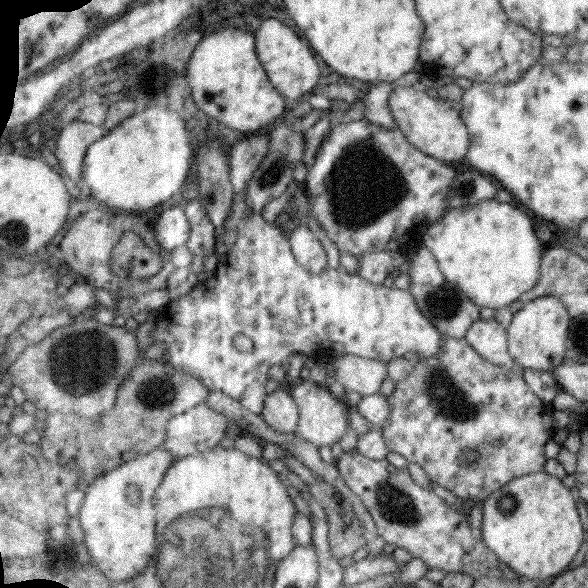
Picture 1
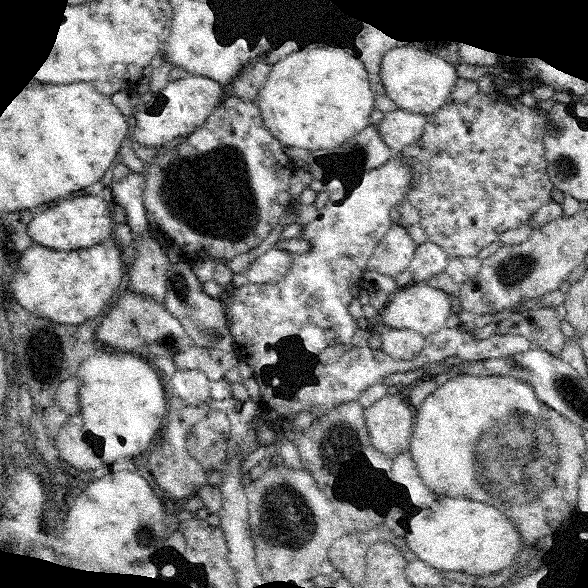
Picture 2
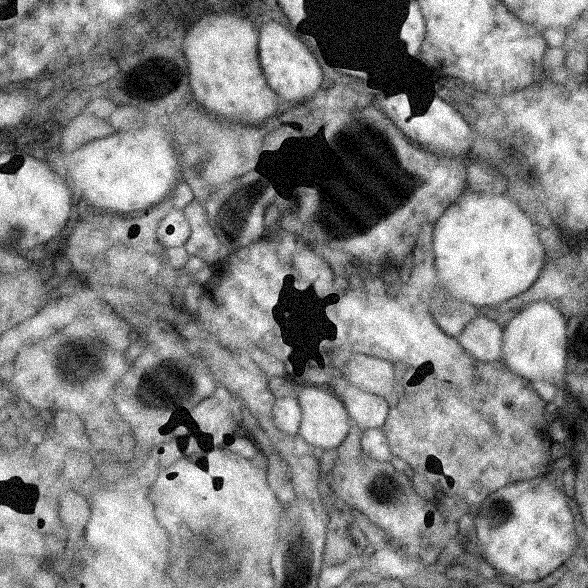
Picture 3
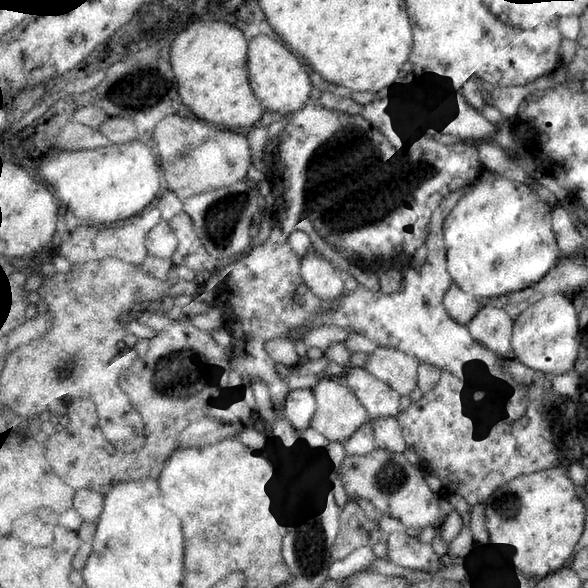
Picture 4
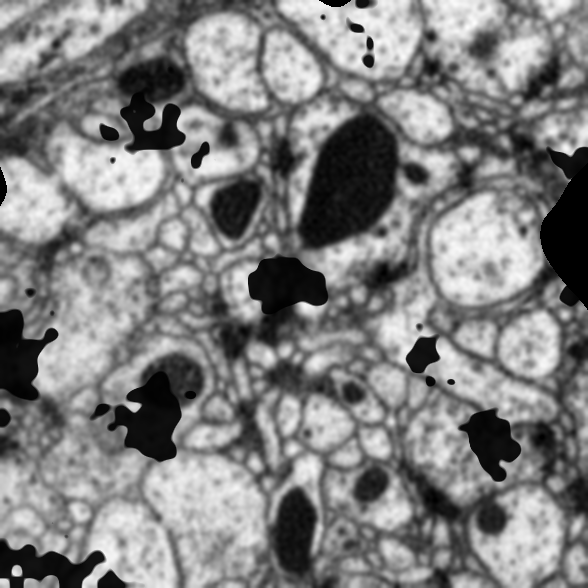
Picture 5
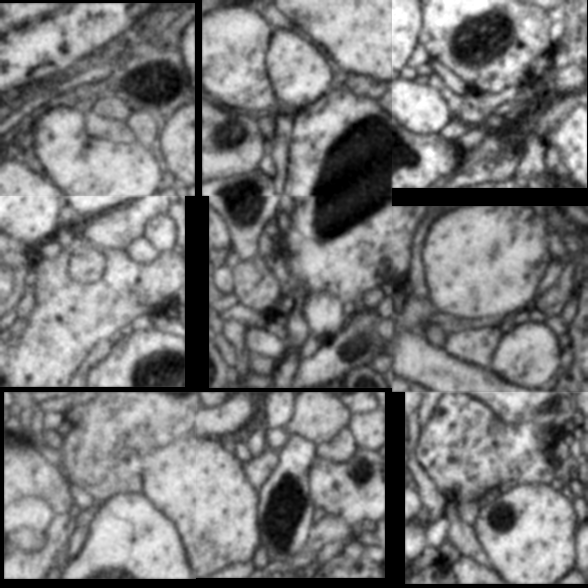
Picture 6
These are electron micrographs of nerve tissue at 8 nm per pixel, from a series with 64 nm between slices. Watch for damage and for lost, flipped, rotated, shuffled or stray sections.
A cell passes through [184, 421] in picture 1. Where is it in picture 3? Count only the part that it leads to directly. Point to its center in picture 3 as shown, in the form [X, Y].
[212, 424]

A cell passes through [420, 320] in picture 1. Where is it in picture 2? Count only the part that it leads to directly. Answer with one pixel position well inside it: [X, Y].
[281, 328]

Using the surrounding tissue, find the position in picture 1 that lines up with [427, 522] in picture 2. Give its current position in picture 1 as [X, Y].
[123, 495]

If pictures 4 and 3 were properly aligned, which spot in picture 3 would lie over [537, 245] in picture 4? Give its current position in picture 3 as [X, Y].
[525, 255]

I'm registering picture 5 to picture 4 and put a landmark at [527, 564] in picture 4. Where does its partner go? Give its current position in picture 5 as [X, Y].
[515, 574]

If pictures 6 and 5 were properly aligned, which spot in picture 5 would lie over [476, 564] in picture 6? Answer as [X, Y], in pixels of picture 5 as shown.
[463, 569]

